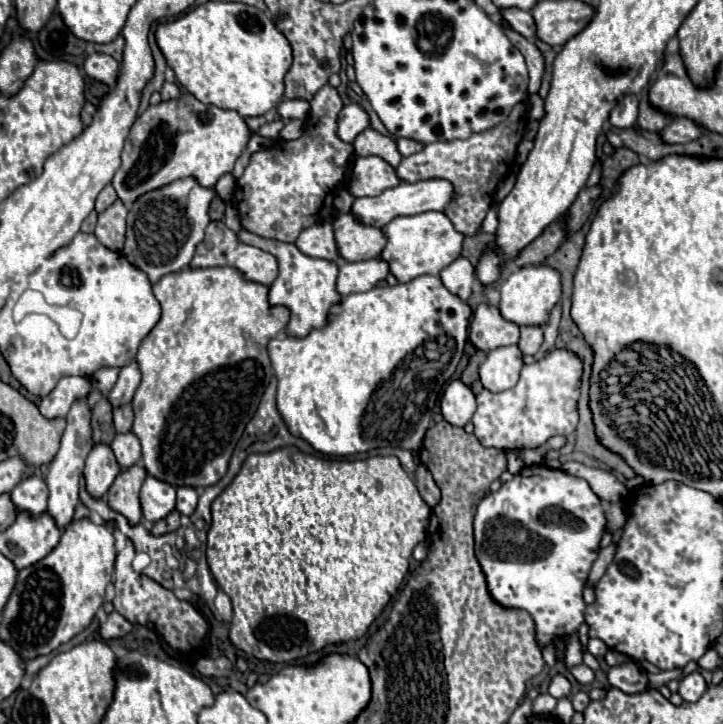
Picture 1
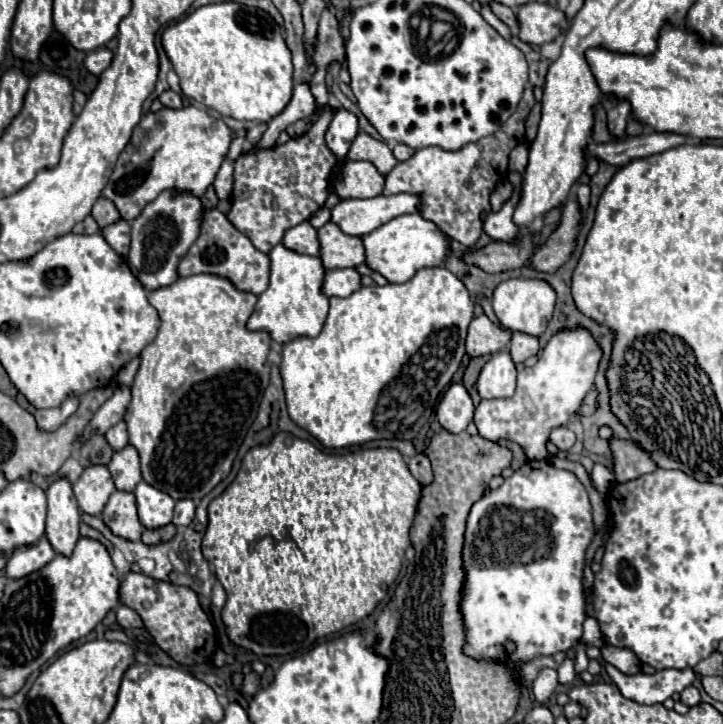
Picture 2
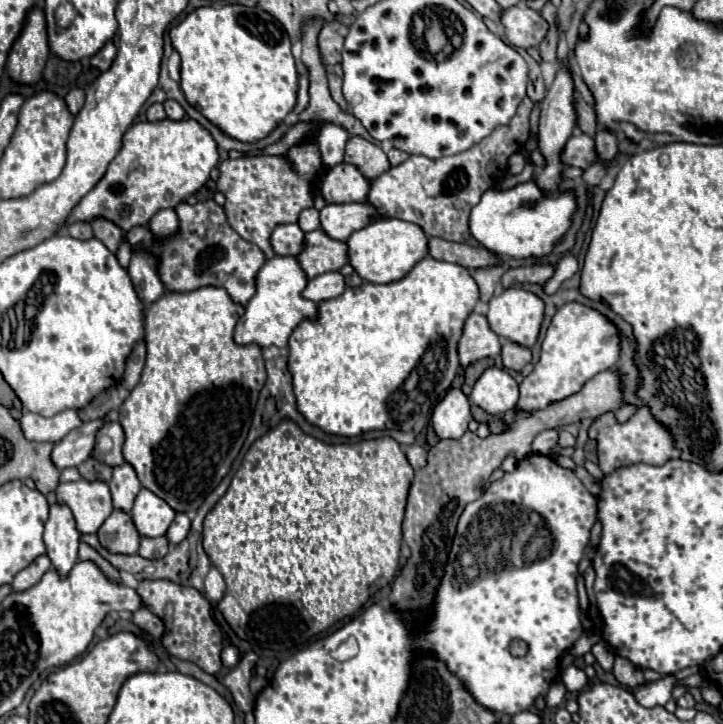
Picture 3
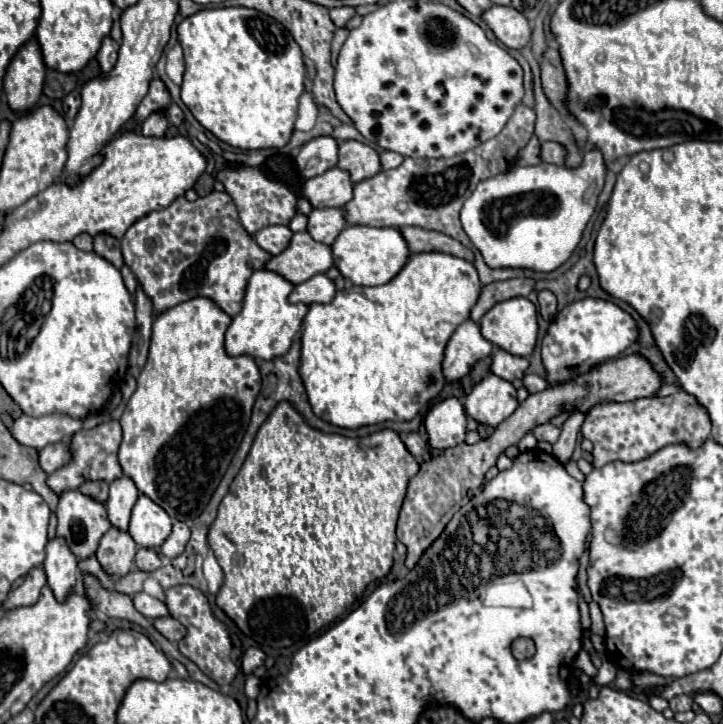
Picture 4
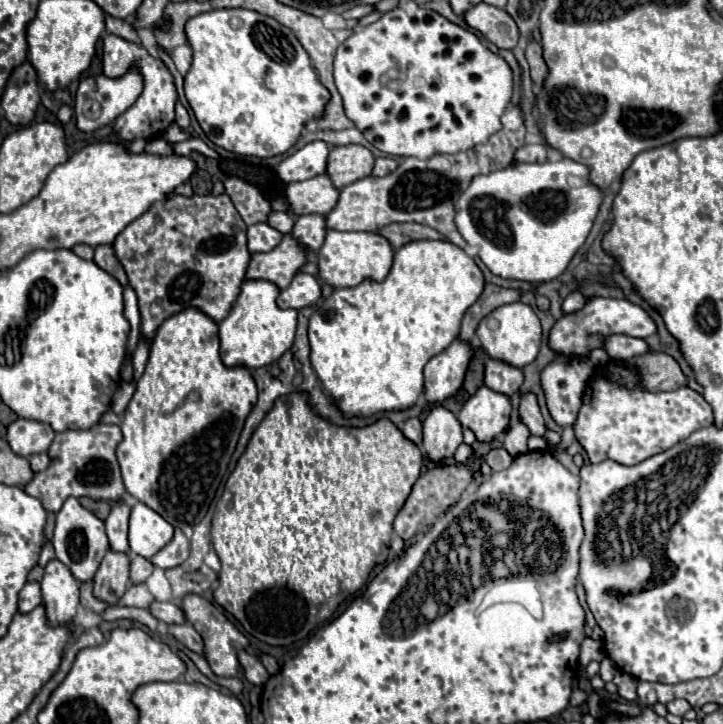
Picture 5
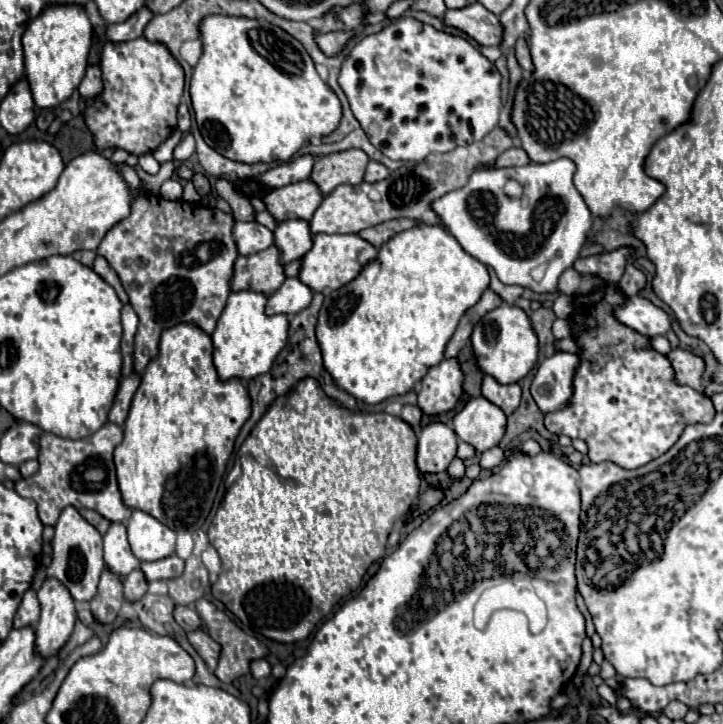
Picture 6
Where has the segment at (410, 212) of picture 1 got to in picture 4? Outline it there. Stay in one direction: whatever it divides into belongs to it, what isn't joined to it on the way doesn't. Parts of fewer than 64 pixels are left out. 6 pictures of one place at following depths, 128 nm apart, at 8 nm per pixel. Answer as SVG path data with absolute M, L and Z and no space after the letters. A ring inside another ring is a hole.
M324 208L324 210L312 210L308 214L306 232L316 242L332 244L344 226L346 226L346 220L344 220L344 212L340 208Z

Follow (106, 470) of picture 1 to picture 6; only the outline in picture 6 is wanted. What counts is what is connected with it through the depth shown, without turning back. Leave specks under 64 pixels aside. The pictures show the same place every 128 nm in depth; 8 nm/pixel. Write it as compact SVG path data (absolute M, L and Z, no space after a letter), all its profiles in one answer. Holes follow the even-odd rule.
M66 508L56 524L56 532L52 538L52 562L50 566L44 566L42 570L36 572L34 576L34 584L32 588L40 588L44 584L44 580L48 580L48 576L60 580L70 596L76 602L90 602L96 592L98 592L98 582L100 582L100 574L104 570L104 560L102 560L102 536L98 534L98 530L94 526L90 526L76 508Z

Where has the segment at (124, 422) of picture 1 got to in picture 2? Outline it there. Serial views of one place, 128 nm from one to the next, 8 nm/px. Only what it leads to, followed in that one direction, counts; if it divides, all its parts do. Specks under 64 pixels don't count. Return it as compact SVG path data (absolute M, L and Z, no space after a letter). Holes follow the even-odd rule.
M122 420L120 424L116 424L116 426L112 426L112 428L104 434L104 438L106 438L106 442L112 446L114 452L120 452L120 448L124 448L124 446L128 444L128 432L126 432L124 420Z

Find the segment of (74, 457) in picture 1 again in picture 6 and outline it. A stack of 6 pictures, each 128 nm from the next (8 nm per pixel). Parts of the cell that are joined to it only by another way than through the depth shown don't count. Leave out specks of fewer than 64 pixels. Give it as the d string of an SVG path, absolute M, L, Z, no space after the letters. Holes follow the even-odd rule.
M48 578L42 588L38 590L38 600L40 600L40 620L36 624L36 656L42 656L44 660L56 656L64 644L68 642L70 634L72 634L72 628L74 628L74 622L76 622L76 608L74 608L74 600L72 596L68 594L68 590L54 578Z

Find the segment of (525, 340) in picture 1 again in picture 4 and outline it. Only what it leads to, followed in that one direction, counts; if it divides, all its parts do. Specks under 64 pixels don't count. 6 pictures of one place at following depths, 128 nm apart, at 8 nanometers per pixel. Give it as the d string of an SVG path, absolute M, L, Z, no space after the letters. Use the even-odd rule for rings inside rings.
M500 348L494 350L494 356L492 356L492 366L490 366L490 372L496 374L496 376L502 376L506 378L508 382L516 380L516 378L522 378L526 374L526 368L528 368L528 360L526 358L520 358L520 356L512 356Z

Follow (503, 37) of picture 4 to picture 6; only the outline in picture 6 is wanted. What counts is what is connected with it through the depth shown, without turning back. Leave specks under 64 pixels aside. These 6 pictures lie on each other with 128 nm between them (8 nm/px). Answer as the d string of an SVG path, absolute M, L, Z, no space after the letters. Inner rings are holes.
M478 2L460 10L446 10L444 24L468 34L480 46L494 46L502 40L502 26L498 18Z

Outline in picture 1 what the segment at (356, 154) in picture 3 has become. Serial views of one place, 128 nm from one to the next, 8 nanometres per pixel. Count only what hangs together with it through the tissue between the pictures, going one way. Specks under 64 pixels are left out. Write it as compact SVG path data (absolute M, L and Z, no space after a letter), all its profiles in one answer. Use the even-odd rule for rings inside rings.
M366 128L364 132L360 132L352 142L352 146L358 156L380 156L382 160L392 164L392 168L396 168L402 160L402 156L396 150L396 142L388 136L378 134L372 128Z

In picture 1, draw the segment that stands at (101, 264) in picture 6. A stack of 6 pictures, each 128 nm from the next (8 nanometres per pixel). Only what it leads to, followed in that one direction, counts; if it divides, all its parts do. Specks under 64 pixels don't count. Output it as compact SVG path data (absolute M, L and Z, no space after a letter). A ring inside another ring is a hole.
M108 184L100 194L98 194L98 198L96 198L96 212L98 214L102 214L108 206L112 206L114 202L116 202L116 192L114 192L114 188Z

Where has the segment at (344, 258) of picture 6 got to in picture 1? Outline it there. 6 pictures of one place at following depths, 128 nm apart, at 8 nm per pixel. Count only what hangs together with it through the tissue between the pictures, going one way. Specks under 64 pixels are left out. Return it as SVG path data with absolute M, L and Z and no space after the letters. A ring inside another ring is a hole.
M442 212L398 216L390 224L386 224L382 232L388 238L388 242L378 258L388 262L390 274L394 274L398 282L410 282L422 274L440 274L442 268L450 266L460 256L464 240L464 236L454 230L452 222Z

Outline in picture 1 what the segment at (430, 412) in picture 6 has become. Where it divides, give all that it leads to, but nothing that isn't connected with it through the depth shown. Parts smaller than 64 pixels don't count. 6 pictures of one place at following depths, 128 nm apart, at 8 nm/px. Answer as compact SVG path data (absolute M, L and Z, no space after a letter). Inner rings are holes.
M480 304L470 322L470 342L482 352L490 352L500 346L516 344L520 338L518 326L500 316L492 304Z

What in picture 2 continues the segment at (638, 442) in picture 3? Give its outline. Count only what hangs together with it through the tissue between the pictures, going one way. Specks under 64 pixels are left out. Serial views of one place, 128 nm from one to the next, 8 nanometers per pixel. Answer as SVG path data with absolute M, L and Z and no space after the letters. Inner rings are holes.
M610 438L610 450L614 458L614 476L618 482L634 480L658 468L652 456L648 456L648 452L636 440Z

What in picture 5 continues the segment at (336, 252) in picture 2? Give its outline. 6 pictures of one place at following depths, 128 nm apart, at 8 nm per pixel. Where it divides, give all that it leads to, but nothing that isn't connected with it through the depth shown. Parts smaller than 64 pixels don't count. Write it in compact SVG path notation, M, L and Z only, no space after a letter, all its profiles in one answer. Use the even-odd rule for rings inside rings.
M286 234L282 242L272 248L272 252L252 254L246 270L246 280L266 280L278 288L286 288L304 262L304 250L296 244L292 234Z

